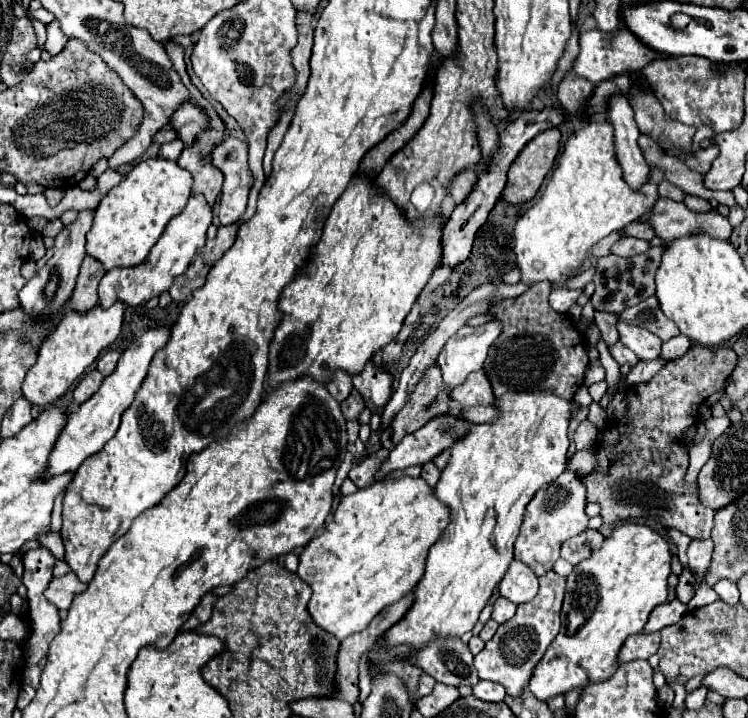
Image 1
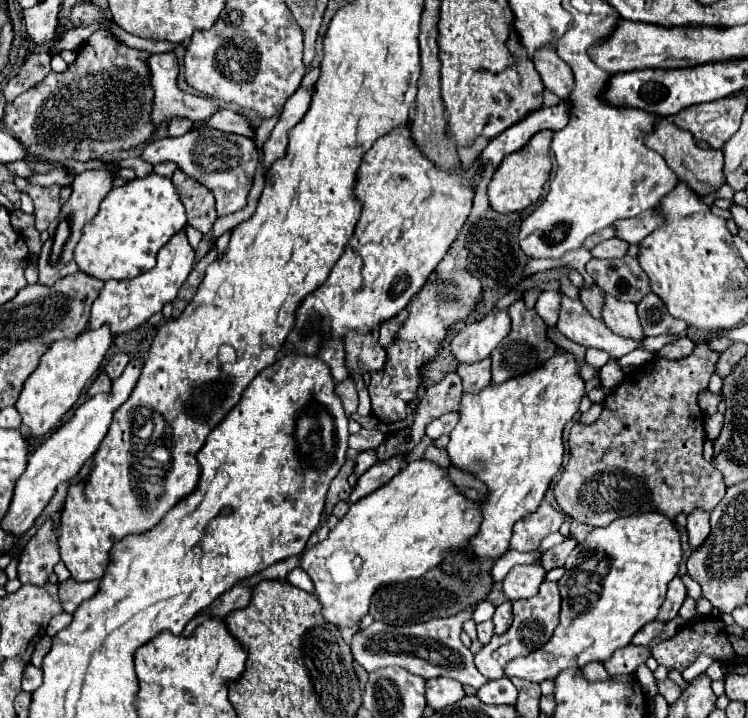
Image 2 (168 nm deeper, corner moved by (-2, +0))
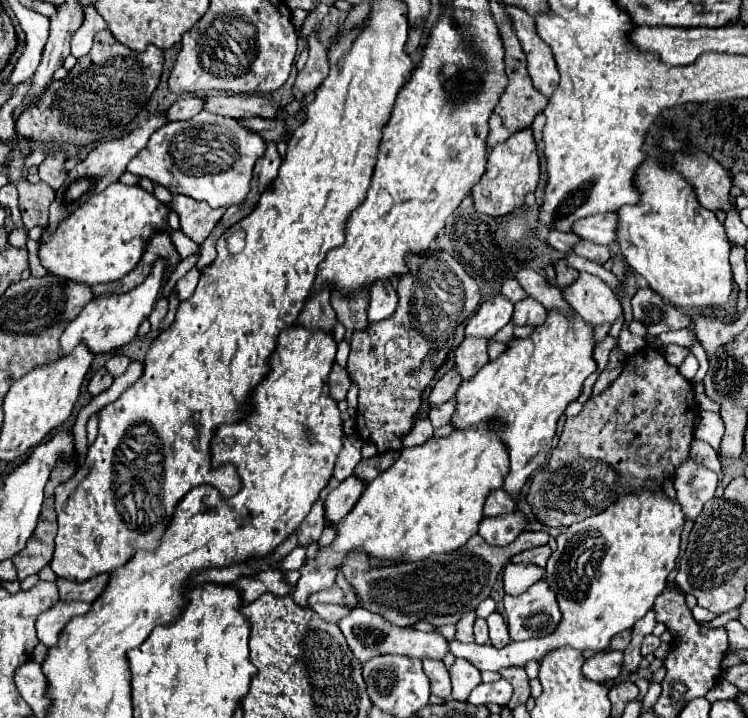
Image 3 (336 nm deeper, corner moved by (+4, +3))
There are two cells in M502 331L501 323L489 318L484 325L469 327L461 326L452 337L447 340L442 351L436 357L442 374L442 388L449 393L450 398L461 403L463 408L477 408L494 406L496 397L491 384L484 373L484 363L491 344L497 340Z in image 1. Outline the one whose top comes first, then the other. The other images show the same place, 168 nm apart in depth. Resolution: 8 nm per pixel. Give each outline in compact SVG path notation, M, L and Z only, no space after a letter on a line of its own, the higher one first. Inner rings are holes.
M489 318L488 322L484 323L484 325L476 327L461 326L461 328L447 340L442 351L438 357L436 357L436 364L440 367L442 374L441 386L447 393L452 393L455 387L459 387L465 383L469 375L472 375L473 372L484 370L484 363L489 352L489 347L497 340L501 331L501 323Z
M484 370L473 372L465 383L455 387L449 396L461 403L463 408L490 407L494 406L496 400Z

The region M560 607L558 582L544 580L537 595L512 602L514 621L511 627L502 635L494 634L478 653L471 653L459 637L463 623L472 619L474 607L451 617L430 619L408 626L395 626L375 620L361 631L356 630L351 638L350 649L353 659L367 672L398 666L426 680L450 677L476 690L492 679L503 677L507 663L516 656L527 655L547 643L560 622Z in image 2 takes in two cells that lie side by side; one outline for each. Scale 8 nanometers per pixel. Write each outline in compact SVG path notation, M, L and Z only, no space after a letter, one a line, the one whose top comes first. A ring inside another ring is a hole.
M544 580L539 587L537 595L528 599L519 599L512 602L514 621L509 630L502 635L494 634L491 641L473 655L473 664L481 675L487 679L500 679L504 676L507 663L516 656L527 655L536 651L551 639L555 628L560 622L561 596L558 582Z
M470 607L470 610L460 611L451 617L430 619L408 626L395 626L375 620L353 634L350 646L352 657L367 672L398 666L426 680L450 677L463 686L470 685L475 690L479 689L490 680L477 671L473 664L474 653L463 645L459 637L463 623L472 619L473 610L474 607Z

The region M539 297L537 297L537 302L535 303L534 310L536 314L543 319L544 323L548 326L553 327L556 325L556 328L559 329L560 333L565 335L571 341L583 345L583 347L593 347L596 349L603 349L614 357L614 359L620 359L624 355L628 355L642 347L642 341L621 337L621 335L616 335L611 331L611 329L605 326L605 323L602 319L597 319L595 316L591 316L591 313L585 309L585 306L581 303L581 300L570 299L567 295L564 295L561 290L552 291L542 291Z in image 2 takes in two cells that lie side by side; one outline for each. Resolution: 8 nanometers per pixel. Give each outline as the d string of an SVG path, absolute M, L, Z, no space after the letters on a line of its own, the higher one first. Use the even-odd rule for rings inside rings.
M552 290L542 291L537 302L535 303L534 310L536 314L543 319L544 323L553 327L557 324L560 310L560 293Z
M558 290L558 293L560 293L560 310L556 328L571 341L585 348L603 349L614 359L620 359L642 347L642 341L613 333L602 319L591 316L581 300L570 299L561 290Z

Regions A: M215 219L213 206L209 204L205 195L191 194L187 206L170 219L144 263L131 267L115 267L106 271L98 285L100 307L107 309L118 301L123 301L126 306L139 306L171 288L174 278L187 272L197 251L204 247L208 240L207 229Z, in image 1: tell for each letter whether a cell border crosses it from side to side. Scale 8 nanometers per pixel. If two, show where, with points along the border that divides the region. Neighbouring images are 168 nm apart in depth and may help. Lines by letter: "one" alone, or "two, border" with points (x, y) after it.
A: one

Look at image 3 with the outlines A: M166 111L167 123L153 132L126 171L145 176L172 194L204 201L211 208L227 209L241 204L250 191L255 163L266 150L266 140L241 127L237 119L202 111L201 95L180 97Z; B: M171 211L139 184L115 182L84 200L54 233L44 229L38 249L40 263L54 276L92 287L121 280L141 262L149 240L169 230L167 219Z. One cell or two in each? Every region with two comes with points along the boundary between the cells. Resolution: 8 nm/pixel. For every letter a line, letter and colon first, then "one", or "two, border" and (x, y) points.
A: two, border (201, 111), (198, 111), (188, 119), (167, 121)
B: one

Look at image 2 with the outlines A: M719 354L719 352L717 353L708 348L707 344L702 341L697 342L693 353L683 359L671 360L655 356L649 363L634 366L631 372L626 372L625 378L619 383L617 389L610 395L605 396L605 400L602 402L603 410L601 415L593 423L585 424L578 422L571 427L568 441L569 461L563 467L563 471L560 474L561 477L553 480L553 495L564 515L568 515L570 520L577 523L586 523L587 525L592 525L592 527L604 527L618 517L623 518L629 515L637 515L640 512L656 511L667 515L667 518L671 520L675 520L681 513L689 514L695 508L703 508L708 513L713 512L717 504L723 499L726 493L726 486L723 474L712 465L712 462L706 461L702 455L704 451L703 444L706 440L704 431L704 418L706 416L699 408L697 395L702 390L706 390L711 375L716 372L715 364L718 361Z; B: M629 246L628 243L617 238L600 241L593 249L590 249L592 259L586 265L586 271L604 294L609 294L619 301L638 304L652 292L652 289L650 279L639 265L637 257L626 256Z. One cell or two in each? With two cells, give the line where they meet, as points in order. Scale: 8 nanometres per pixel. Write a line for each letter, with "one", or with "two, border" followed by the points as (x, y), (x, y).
A: one
B: two, border (625, 256), (610, 259), (592, 258)

